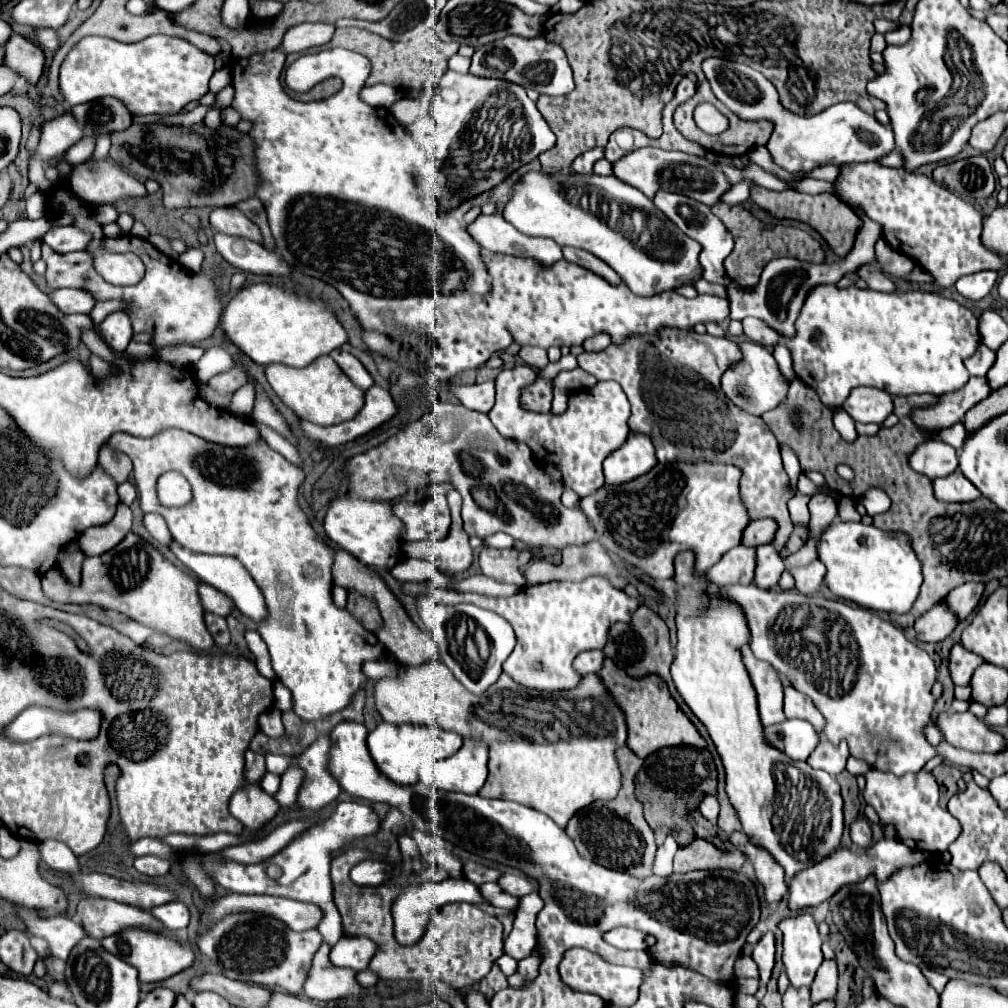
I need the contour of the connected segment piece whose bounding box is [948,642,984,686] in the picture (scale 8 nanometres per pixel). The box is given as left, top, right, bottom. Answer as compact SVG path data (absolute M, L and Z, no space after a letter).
M954 644L950 650L950 660L948 660L948 670L952 676L952 682L956 686L966 686L974 674L974 670L982 664L980 656L968 652L962 648L962 644Z

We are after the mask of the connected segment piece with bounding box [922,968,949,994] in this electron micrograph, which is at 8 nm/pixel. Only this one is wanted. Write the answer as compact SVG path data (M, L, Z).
M922 968L922 972L924 972L924 976L928 978L928 983L933 988L936 988L938 994L941 994L949 981L948 976L946 976L946 974L938 974L936 970L928 970L928 968Z

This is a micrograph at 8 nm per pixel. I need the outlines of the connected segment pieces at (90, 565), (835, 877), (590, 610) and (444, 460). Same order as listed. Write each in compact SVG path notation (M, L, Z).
M132 532L110 552L84 560L82 582L74 594L58 592L58 574L42 574L42 590L54 602L94 604L104 610L114 610L172 640L186 642L198 652L208 652L214 640L204 626L204 612L196 588L196 582L186 572L172 566L158 550Z
M882 838L878 842L874 842L872 846L858 850L858 848L846 848L840 846L836 848L832 854L828 854L828 858L824 858L824 862L818 862L816 866L810 866L808 870L802 870L800 874L796 874L790 882L790 908L798 910L804 906L816 906L824 900L828 900L832 894L836 894L844 884L858 884L868 876L874 876L878 882L882 882L884 878L888 878L892 872L904 868L904 866L912 866L912 864L920 864L924 860L932 858L926 852L916 852L910 850L908 846L904 846L902 842L898 842L896 838Z
M586 578L582 582L548 582L540 586L524 586L516 596L494 598L484 594L458 594L458 602L470 602L484 610L492 610L506 618L516 632L516 648L504 662L504 672L518 684L538 690L570 690L580 682L580 676L572 670L572 660L578 652L602 648L606 644L606 632L614 622L630 622L630 614L638 608L638 598L626 596L614 588L606 578Z
M438 404L434 412L424 418L404 426L400 432L390 436L380 446L374 446L362 454L356 454L342 466L342 476L348 478L348 494L364 500L396 500L406 494L410 486L422 484L452 484L462 496L462 520L468 536L492 536L504 532L512 536L520 546L536 548L564 548L570 544L586 544L594 538L594 528L588 524L586 516L580 510L566 508L560 500L562 496L562 478L556 464L540 466L532 450L524 442L516 442L500 436L492 426L490 418L464 406L456 404Z

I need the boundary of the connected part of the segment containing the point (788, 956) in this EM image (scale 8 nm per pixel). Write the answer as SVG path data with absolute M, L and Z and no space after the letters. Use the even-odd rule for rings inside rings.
M804 910L798 914L786 916L778 924L782 932L782 962L786 974L794 988L810 986L818 966L822 964L822 938L816 930L814 916Z

